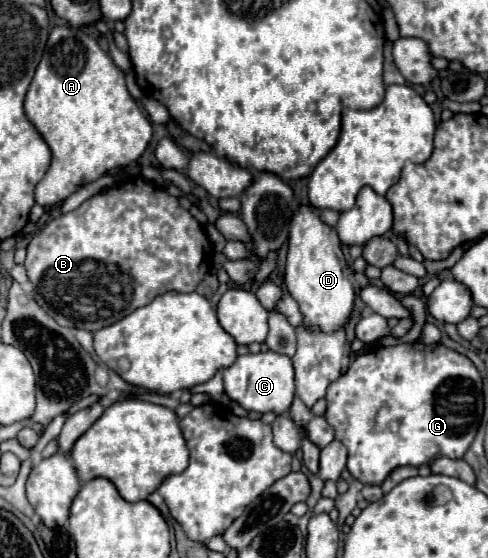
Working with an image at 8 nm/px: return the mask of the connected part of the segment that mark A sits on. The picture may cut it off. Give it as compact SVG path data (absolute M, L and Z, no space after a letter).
M56 26L28 88L24 110L52 150L52 164L36 184L36 202L54 206L112 168L136 162L152 138L152 124L130 96L122 70L86 32Z

